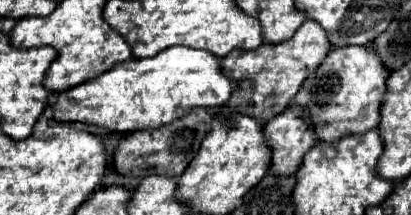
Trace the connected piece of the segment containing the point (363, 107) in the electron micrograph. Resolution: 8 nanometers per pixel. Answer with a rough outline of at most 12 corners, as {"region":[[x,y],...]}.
{"region":[[368,47],[332,49],[290,107],[318,141],[380,123],[388,71]]}

